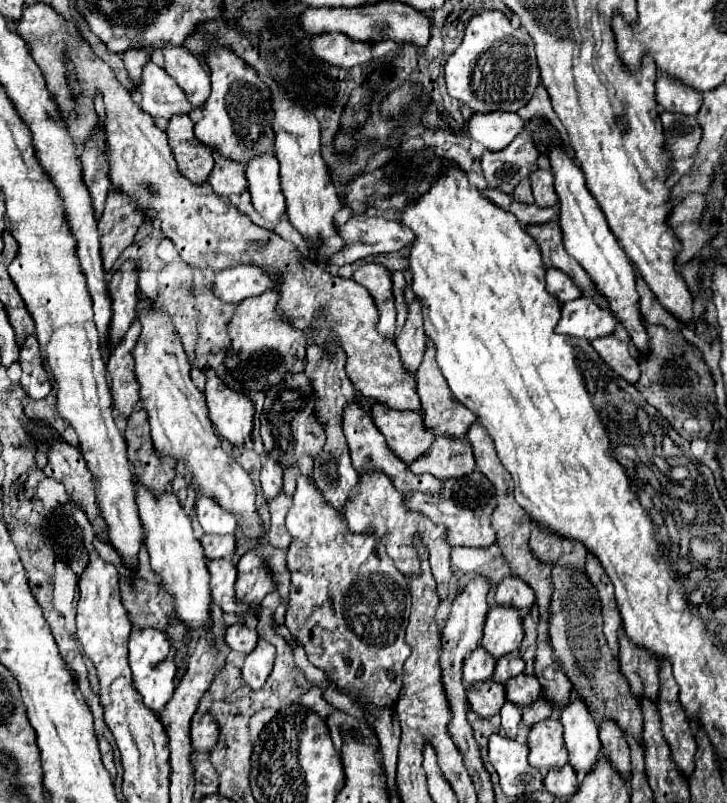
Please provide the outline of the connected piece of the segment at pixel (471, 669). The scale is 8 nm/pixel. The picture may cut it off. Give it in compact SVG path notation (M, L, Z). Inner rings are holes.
M478 647L466 661L464 661L464 683L468 687L492 679L496 661L482 649Z

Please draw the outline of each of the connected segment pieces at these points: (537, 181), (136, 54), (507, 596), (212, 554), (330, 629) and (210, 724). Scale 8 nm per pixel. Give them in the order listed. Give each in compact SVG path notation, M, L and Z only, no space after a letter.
M536 169L530 175L530 183L532 183L532 191L534 191L534 199L538 207L550 207L558 203L558 195L554 191L554 175L552 171L544 171L544 169Z
M132 49L124 53L124 65L128 69L128 75L132 79L132 83L138 83L136 79L142 73L142 65L146 65L146 61L150 61L152 49Z
M504 577L496 587L496 603L518 607L522 615L528 615L534 605L534 593L524 581L518 581L518 577Z
M234 535L230 537L200 537L200 543L204 547L204 557L208 561L212 559L226 559L234 553Z
M306 477L298 479L294 505L286 517L286 529L292 535L286 555L286 567L290 571L288 629L302 637L308 661L322 669L342 693L348 693L356 701L364 697L374 707L394 709L402 687L402 661L410 655L410 647L404 643L404 629L410 617L408 579L394 569L384 545L374 541L374 537L350 533L344 515L326 505L322 493Z
M194 713L192 725L190 725L190 741L194 751L210 753L218 743L218 725L214 725L214 719L208 717L208 713Z

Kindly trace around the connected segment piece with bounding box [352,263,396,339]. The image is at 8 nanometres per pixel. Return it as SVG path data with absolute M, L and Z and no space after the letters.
M366 263L356 269L354 277L356 283L368 289L372 295L376 309L378 309L378 323L376 331L382 337L394 337L394 321L396 321L396 309L394 309L394 295L392 295L392 281L390 271L386 271L382 265Z

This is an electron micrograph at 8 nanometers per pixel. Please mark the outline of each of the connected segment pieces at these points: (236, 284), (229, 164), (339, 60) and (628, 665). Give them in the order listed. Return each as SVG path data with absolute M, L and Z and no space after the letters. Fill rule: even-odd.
M242 265L238 269L218 271L210 289L216 299L224 303L238 303L246 297L260 295L266 289L274 289L274 281L270 281L262 269L250 269L250 265Z
M214 153L214 169L210 173L210 185L216 195L220 197L232 197L242 195L248 187L244 177L244 165L234 165L234 161L226 161L224 157L218 157Z
M342 33L318 35L310 43L312 53L332 67L354 67L370 61L370 43L358 43Z
M620 629L620 655L618 655L620 671L626 677L630 691L636 699L658 701L660 677L658 677L658 659L636 645L630 645L628 637Z

